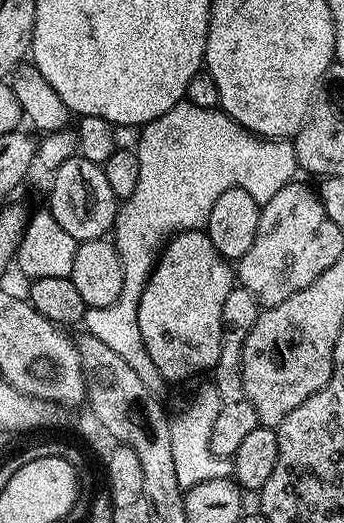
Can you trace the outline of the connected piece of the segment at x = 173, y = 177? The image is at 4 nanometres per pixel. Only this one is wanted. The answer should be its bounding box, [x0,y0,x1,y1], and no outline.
[82,102,297,378]

